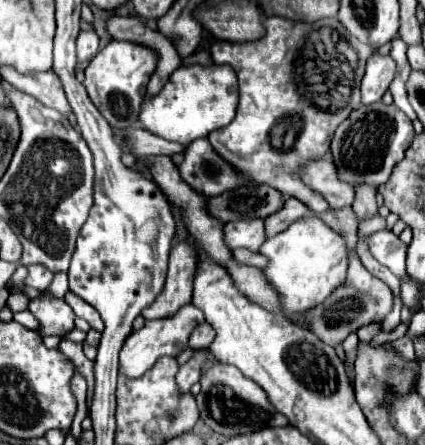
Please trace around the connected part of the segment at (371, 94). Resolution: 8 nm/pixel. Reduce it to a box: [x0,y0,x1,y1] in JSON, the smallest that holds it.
[361,53,395,105]

